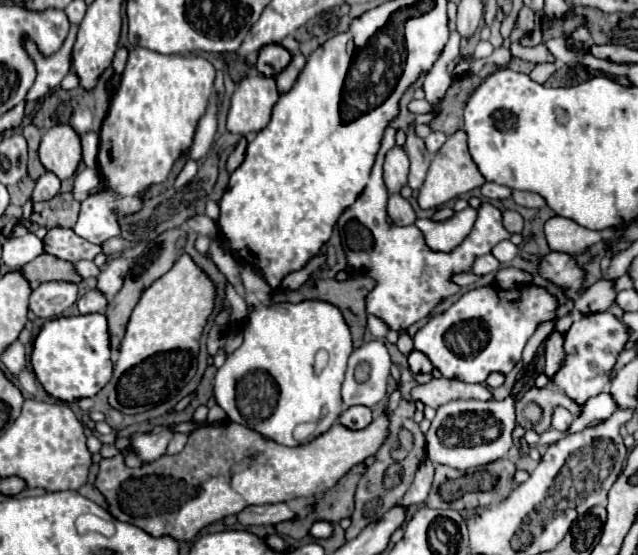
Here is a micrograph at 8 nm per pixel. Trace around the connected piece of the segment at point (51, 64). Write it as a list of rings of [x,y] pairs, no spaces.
[[[71,25],[63,47],[47,57],[35,49],[35,43],[31,39],[23,38],[23,47],[29,47],[29,55],[37,67],[37,79],[27,93],[27,101],[37,101],[45,97],[49,91],[53,91],[55,87],[59,87],[59,83],[71,69],[71,49],[75,43],[75,35],[77,35],[77,25]]]

